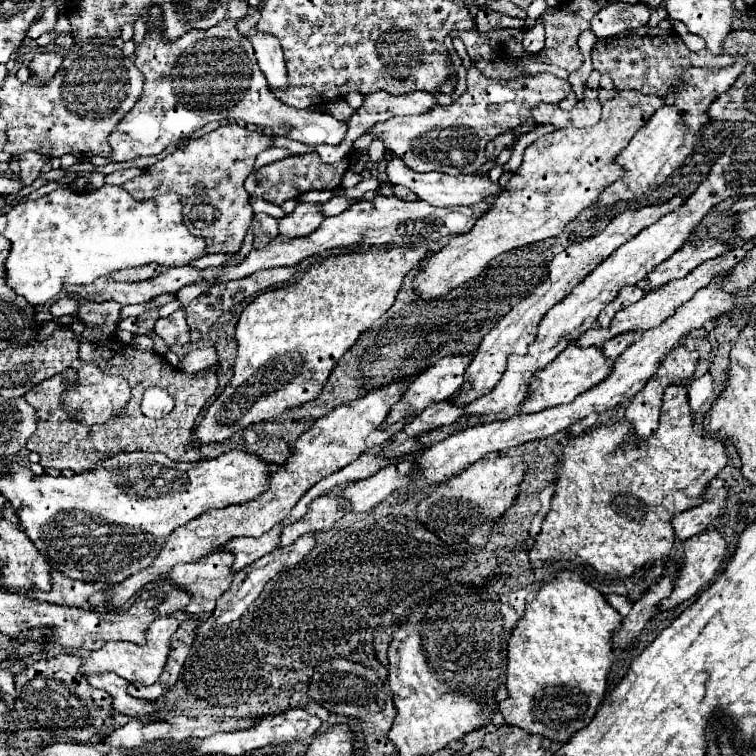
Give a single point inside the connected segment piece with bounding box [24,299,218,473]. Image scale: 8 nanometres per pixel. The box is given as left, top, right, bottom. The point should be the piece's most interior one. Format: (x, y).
(60, 442)

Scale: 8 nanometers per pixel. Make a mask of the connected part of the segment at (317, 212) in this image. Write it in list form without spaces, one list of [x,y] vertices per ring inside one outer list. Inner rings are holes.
[[[300,203],[296,209],[280,219],[280,235],[284,237],[306,237],[316,231],[322,223],[322,207],[318,203]]]

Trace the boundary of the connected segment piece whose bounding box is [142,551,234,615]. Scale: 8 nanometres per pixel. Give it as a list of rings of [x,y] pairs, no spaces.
[[[214,551],[210,553],[206,559],[196,561],[196,563],[180,563],[178,567],[174,567],[174,571],[168,571],[166,575],[160,575],[160,579],[156,579],[156,583],[146,585],[142,591],[150,591],[150,587],[162,585],[164,581],[168,583],[176,583],[176,587],[182,587],[192,599],[188,603],[188,607],[184,609],[184,613],[188,615],[200,615],[206,611],[214,611],[218,597],[230,589],[230,583],[234,579],[234,573],[230,571],[230,565],[234,561],[234,555],[228,551]]]

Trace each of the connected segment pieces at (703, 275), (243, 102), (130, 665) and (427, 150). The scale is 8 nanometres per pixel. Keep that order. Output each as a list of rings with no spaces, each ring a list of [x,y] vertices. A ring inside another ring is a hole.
[[[736,247],[736,249],[732,249],[732,251],[728,251],[728,253],[720,255],[720,257],[714,257],[714,259],[710,259],[710,261],[704,261],[704,263],[698,265],[690,275],[686,275],[684,279],[680,279],[680,281],[670,281],[670,283],[662,285],[658,291],[648,291],[648,293],[644,295],[644,299],[640,299],[638,303],[634,303],[634,305],[624,307],[622,311],[618,311],[618,315],[614,315],[614,323],[610,323],[610,327],[590,327],[584,335],[580,335],[580,337],[576,339],[576,343],[578,343],[580,347],[592,347],[592,345],[594,345],[594,347],[600,347],[604,341],[608,341],[608,339],[612,339],[612,337],[616,337],[616,335],[620,335],[620,333],[628,333],[628,331],[642,333],[642,331],[646,331],[646,329],[650,329],[650,327],[660,325],[660,323],[662,323],[664,319],[668,319],[680,305],[684,305],[688,299],[692,299],[698,289],[706,287],[714,277],[726,275],[744,255],[746,255],[746,251],[744,251],[742,247]]]
[[[222,21],[216,27],[208,31],[188,31],[180,39],[172,43],[164,43],[162,33],[158,29],[146,33],[144,43],[136,49],[134,57],[136,67],[144,75],[144,91],[136,103],[136,107],[122,117],[118,127],[110,133],[110,163],[126,163],[134,161],[138,157],[146,155],[158,155],[164,151],[168,145],[178,145],[180,141],[186,141],[196,129],[204,127],[208,121],[222,121],[222,119],[232,119],[232,121],[242,121],[246,125],[256,125],[260,129],[272,127],[274,135],[282,135],[306,145],[340,145],[346,137],[346,127],[348,123],[338,121],[336,117],[320,111],[310,111],[310,109],[294,109],[286,107],[282,101],[274,97],[270,91],[266,77],[258,69],[258,63],[254,59],[254,51],[250,41],[238,33],[236,21]]]
[[[164,615],[164,617],[154,619],[154,621],[150,623],[150,627],[146,629],[146,643],[144,643],[144,645],[124,643],[124,641],[120,641],[120,643],[118,643],[118,641],[110,641],[110,643],[106,643],[106,645],[102,645],[100,649],[92,651],[92,653],[84,659],[84,663],[82,663],[82,667],[80,667],[82,675],[88,675],[88,673],[98,673],[98,675],[102,675],[102,673],[112,671],[112,673],[124,677],[128,683],[132,683],[132,681],[142,681],[142,683],[146,683],[146,685],[156,683],[156,681],[158,681],[158,675],[160,675],[162,669],[164,669],[168,651],[170,651],[170,637],[172,637],[172,633],[178,629],[178,623],[180,623],[180,621],[178,621],[174,615]]]
[[[470,67],[468,87],[456,103],[448,107],[434,107],[430,113],[412,117],[392,117],[370,127],[374,139],[382,139],[386,149],[396,153],[410,169],[428,173],[440,171],[448,175],[474,173],[486,159],[486,145],[504,131],[522,125],[530,117],[530,109],[540,103],[560,103],[572,91],[570,83],[550,73],[522,77],[512,81],[488,79]]]

